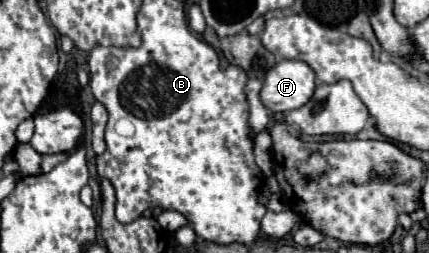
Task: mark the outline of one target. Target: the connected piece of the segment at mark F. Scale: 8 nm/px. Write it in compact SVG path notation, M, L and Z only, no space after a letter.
M281 60L265 76L259 92L261 102L273 114L295 110L311 98L315 72L301 60Z

